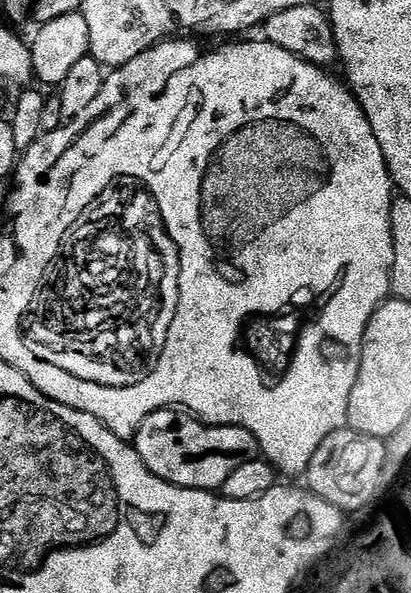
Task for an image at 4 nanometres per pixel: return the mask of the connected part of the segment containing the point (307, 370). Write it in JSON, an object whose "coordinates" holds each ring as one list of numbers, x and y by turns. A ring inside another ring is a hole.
{"coordinates":[[257,38,248,40,245,44,240,42,228,42,225,48,217,52,201,55,194,66,182,70,182,74,174,74,166,86,166,90,155,100,151,100,144,108,139,108,132,116,133,124,128,124,122,144,112,147,112,165,116,167,112,176,112,205,106,212,112,215,112,219,106,222,106,235,112,239,112,324,111,331,106,335,108,342,108,368,100,366,95,372,76,372,76,364,60,364,60,352,52,352,48,356,48,350,40,354,32,354,30,342,24,342,24,348,28,348,28,356,32,360,20,360,17,369,40,391,43,396,58,402,62,406,70,406,70,410,78,410,82,414,90,414,98,418,119,440,131,441,136,432,142,426,142,422,150,414,160,412,163,408,175,409,179,406,189,413,195,414,199,419,209,424,231,424,233,428,244,428,255,436,329,436,337,428,348,424,348,411,354,394,354,386,358,382,360,373,360,359,362,358,362,346,364,335,370,322,370,318,385,300,389,299,392,292,392,267,394,266,394,242,392,241,392,201,394,199,394,181,392,172,388,168,386,158,382,154,382,146,378,146,378,138,362,110,362,106,356,101,352,89,343,79,335,80,331,71,325,70,321,65,311,64,294,54,290,50,282,50,274,46,269,40],[288,408,292,408,292,416,300,416,300,420,288,420]]}

